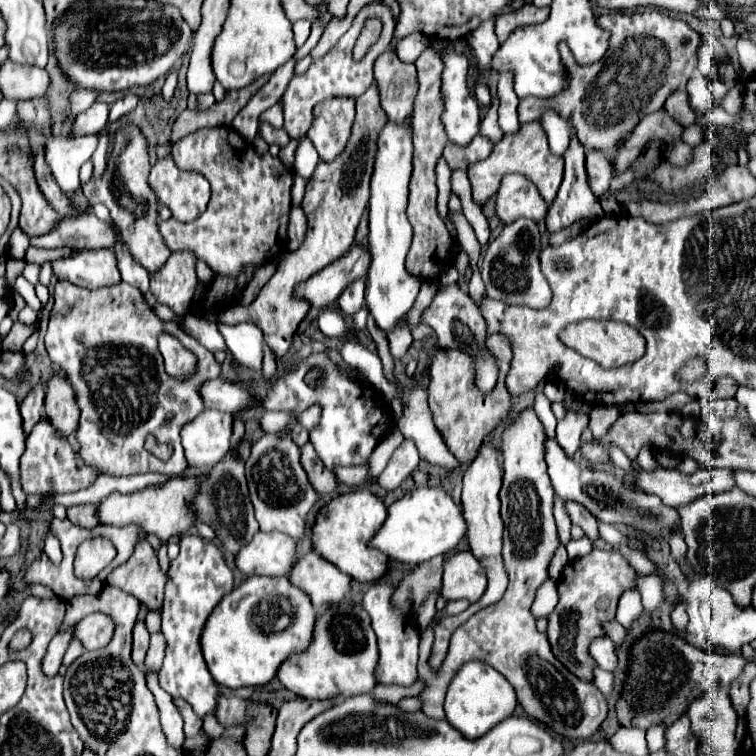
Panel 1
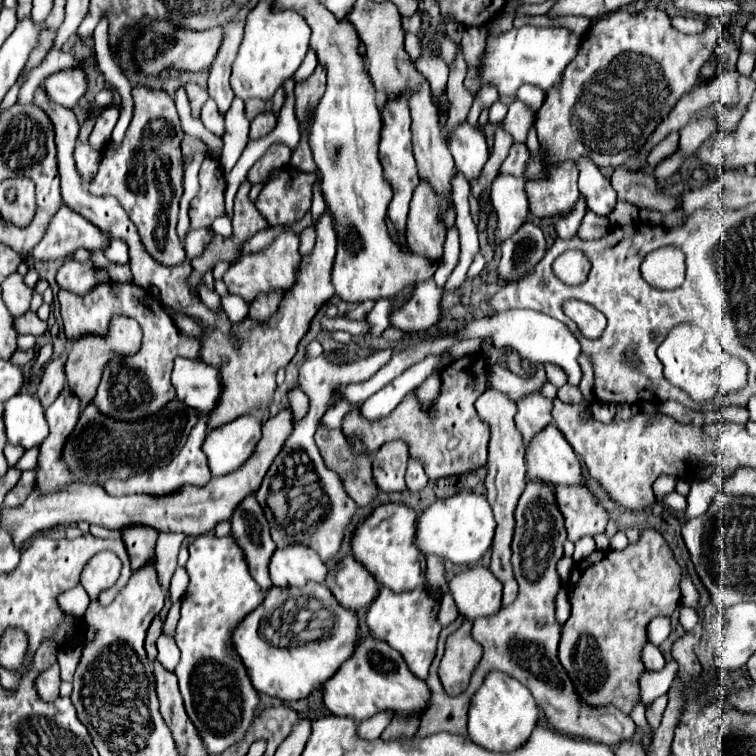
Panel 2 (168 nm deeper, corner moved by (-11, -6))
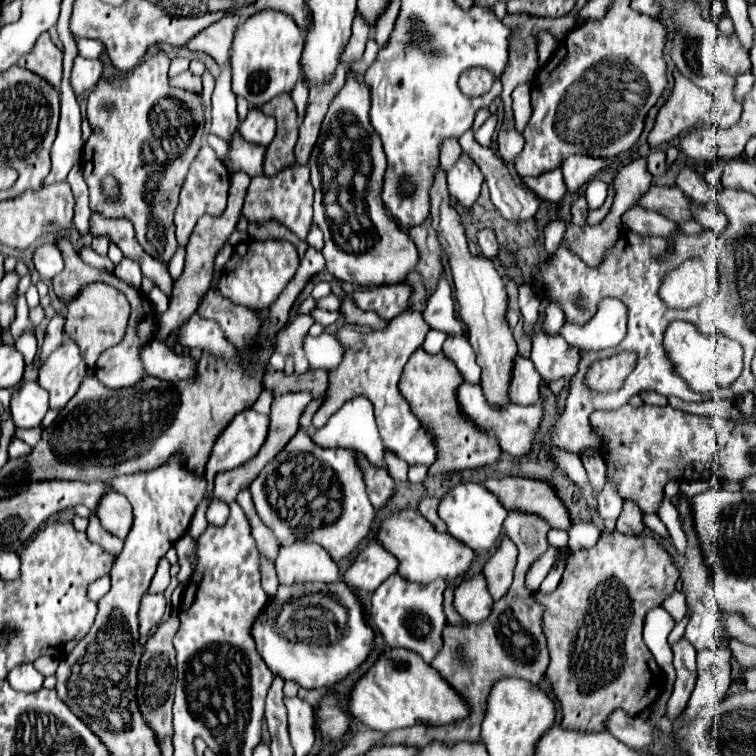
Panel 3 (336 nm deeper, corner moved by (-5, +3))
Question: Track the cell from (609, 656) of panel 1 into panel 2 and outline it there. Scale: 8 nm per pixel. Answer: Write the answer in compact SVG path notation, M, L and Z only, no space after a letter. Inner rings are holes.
M670 660L666 662L660 672L642 672L640 674L640 700L644 704L650 704L658 696L666 694L668 688L672 686L676 670L678 670L678 664Z

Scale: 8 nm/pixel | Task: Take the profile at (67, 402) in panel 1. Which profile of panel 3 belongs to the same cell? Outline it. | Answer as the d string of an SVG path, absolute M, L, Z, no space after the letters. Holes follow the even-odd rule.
M102 281L88 283L74 297L74 301L68 303L64 331L66 331L66 335L70 335L78 343L88 369L94 369L94 365L104 349L116 345L122 339L126 325L128 325L128 317L130 317L130 305L128 305L126 297Z

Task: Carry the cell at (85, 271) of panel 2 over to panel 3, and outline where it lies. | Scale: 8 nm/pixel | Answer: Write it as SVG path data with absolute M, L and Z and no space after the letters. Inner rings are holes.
M52 243L36 247L32 259L34 259L34 267L42 279L52 279L54 275L58 275L64 269L62 255L60 255L58 247Z

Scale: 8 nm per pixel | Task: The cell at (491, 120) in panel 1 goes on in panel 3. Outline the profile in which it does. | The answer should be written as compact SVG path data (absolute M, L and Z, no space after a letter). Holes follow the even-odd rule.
M522 83L512 91L512 109L516 117L516 129L522 131L530 119L530 85Z

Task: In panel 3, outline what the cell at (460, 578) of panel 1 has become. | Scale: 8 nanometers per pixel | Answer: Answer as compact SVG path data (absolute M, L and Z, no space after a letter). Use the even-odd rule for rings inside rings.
M474 575L456 589L454 607L468 623L482 623L492 611L494 599L486 589L484 575Z

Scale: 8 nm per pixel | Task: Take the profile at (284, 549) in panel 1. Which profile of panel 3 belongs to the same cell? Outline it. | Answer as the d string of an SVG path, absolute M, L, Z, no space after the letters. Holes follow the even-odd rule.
M296 541L290 547L280 547L276 571L282 585L322 581L334 583L338 579L338 565L330 559L328 551L316 543Z

